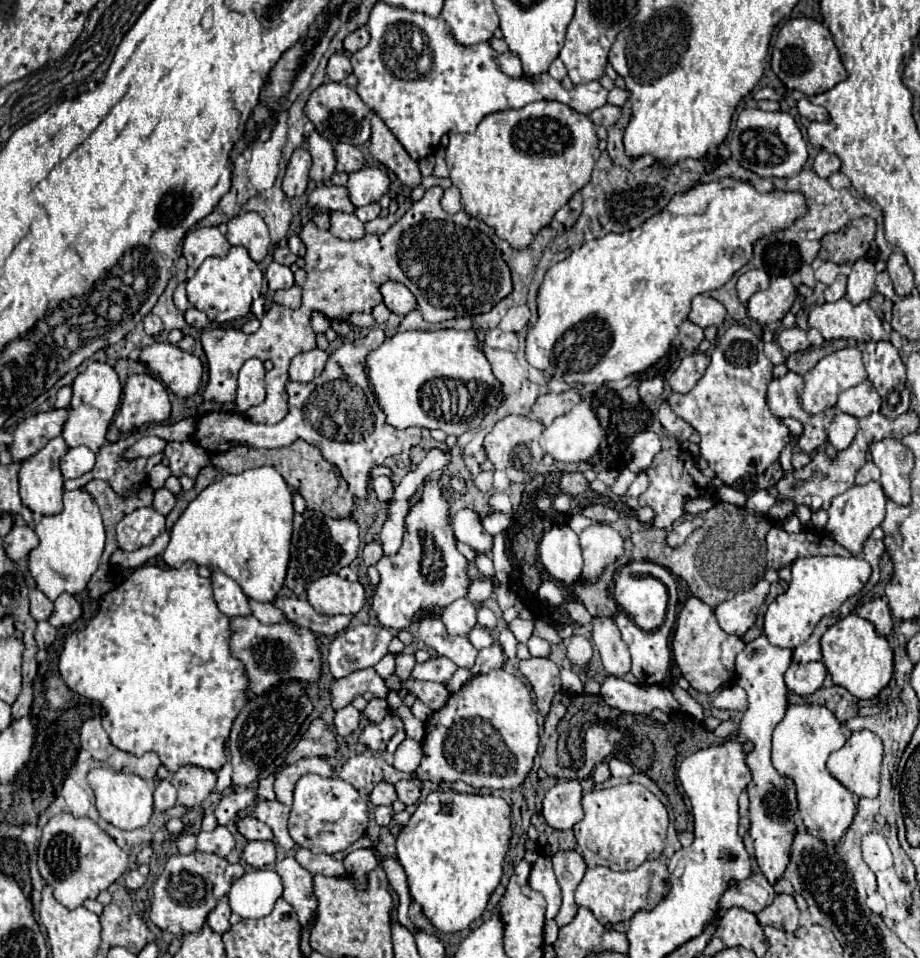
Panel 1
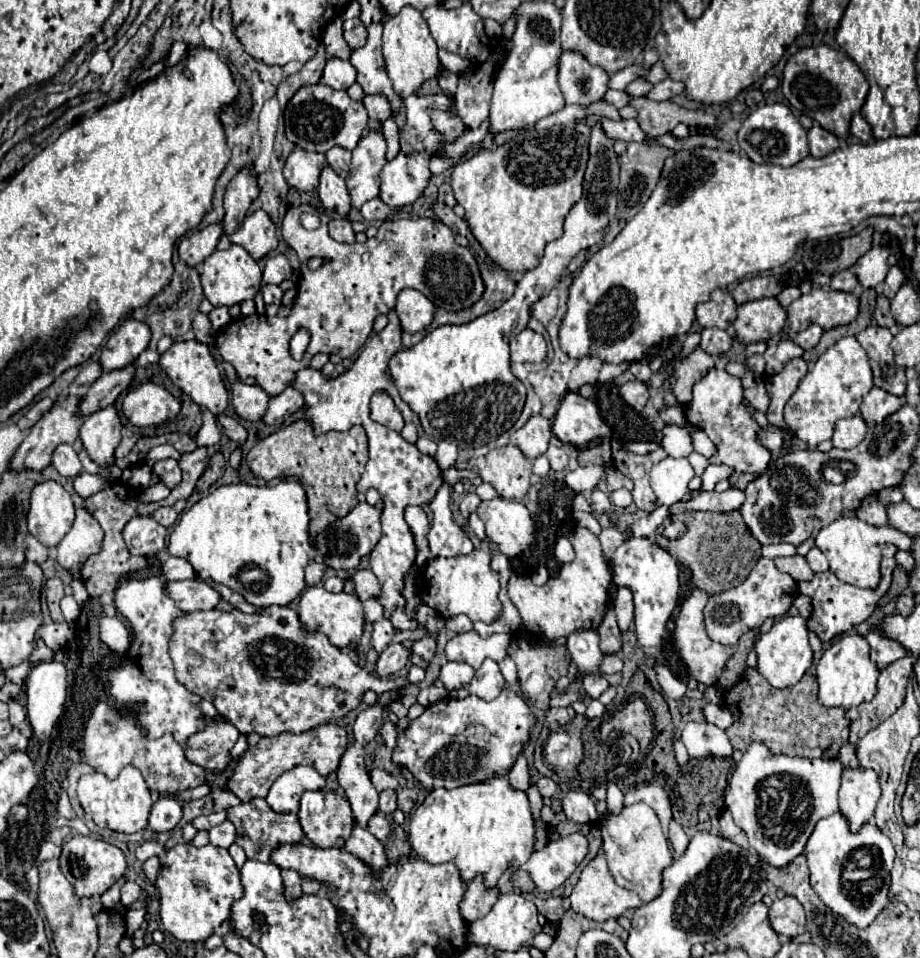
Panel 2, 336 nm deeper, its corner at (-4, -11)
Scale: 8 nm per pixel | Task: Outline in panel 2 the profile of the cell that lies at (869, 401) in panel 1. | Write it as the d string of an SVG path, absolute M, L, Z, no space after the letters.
M872 387L870 393L862 399L860 405L860 417L868 423L868 427L884 421L888 415L896 413L902 407L902 399L888 395L884 389L880 387Z

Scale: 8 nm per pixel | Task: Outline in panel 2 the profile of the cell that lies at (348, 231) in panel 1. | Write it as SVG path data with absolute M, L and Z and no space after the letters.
M332 219L328 223L330 227L330 237L340 241L340 243L352 243L354 241L354 231L348 219Z

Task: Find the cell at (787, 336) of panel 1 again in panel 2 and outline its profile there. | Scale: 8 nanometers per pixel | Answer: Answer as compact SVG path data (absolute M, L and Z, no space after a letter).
M810 325L808 329L800 331L800 333L794 337L794 343L796 343L796 345L800 345L804 351L810 351L810 349L814 349L814 347L818 345L818 341L820 341L822 333L824 333L824 329L822 329L822 327Z

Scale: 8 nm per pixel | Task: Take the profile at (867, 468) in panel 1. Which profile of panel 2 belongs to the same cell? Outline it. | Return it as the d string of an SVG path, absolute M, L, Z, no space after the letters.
M876 495L864 497L864 499L862 499L862 505L860 505L858 511L856 511L856 515L858 515L862 521L870 523L870 525L886 525L886 523L888 523L888 519L886 519L886 507L878 501Z

